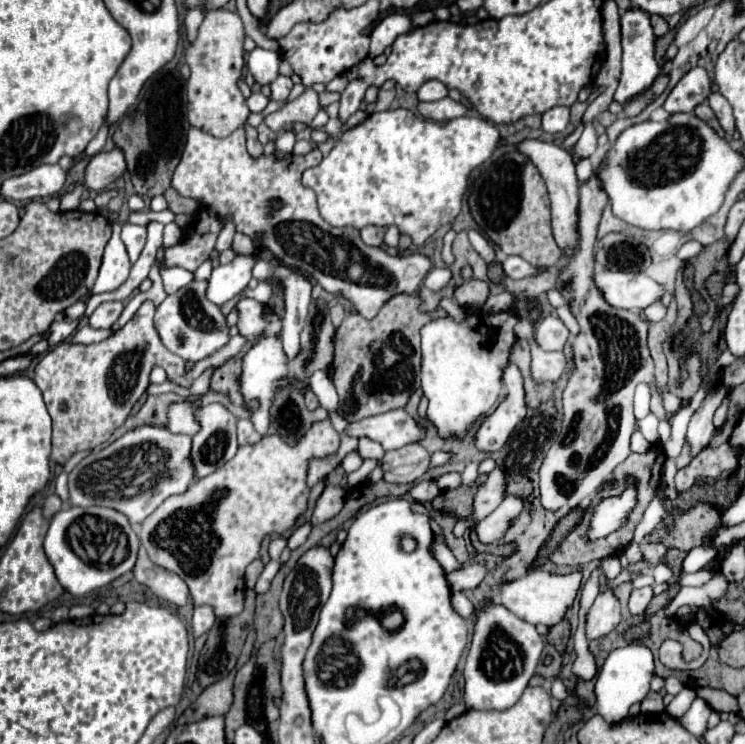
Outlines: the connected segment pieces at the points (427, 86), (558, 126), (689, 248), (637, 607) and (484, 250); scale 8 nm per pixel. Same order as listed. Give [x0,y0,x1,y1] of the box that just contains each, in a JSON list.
[[417,80,447,102],[543,106,569,134],[677,240,703,260],[629,586,653,614],[469,228,497,262]]

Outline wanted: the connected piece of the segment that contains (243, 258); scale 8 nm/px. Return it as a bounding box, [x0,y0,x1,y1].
[207,254,257,306]

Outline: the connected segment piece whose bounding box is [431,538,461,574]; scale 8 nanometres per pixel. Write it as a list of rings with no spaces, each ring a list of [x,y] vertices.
[[[435,538],[435,540],[433,540],[431,552],[433,552],[433,556],[439,560],[439,564],[443,566],[443,570],[445,570],[447,574],[453,572],[453,570],[459,570],[459,568],[461,568],[461,564],[459,564],[457,558],[453,556],[453,552],[447,548],[447,544],[445,544],[443,538]]]

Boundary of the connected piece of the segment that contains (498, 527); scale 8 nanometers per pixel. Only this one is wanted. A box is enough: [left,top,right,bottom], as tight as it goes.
[477,494,523,544]

